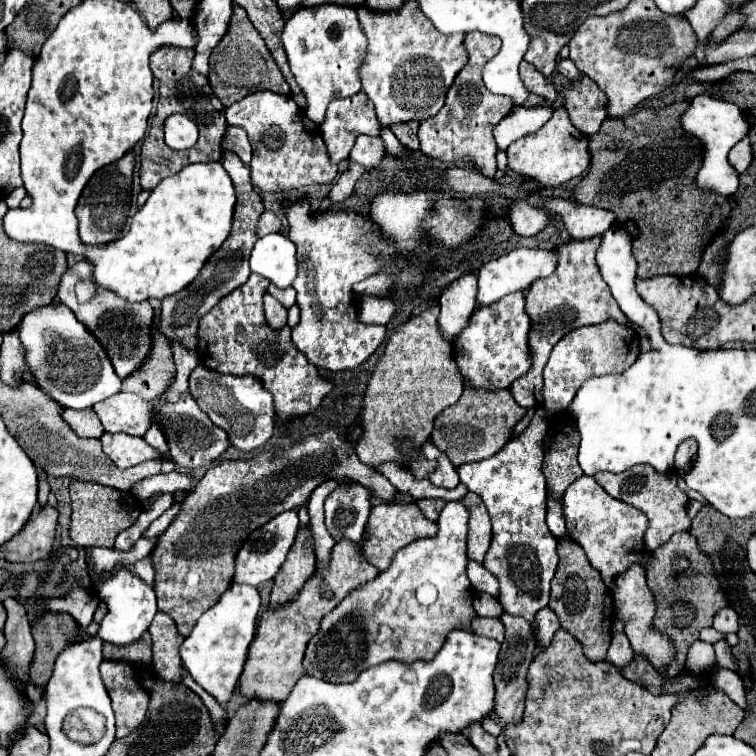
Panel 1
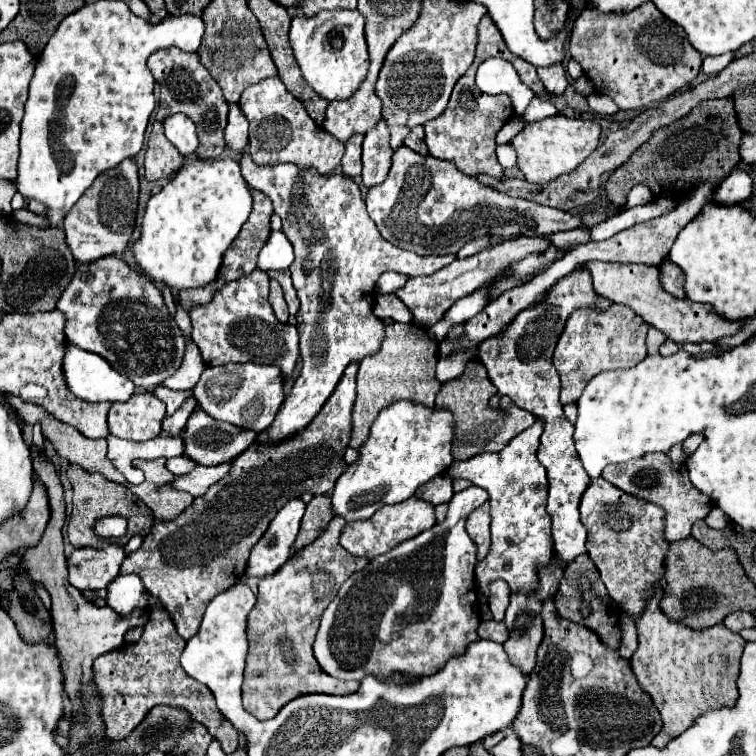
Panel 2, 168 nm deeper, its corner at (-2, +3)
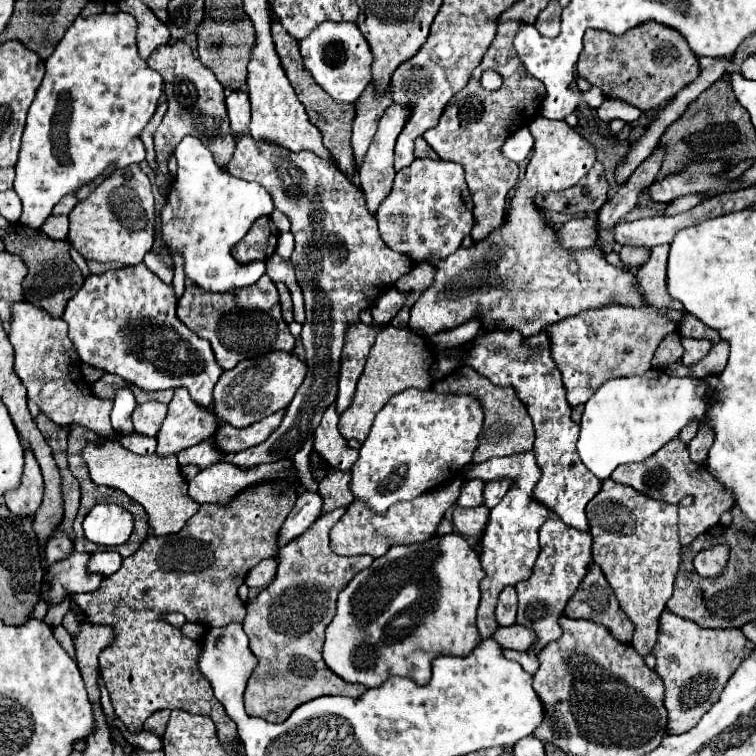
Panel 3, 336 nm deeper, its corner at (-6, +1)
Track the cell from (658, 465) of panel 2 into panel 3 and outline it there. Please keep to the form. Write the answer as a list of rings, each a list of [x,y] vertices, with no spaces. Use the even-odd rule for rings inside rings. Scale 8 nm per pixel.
[[[674,437],[672,441],[668,441],[660,451],[656,451],[652,457],[648,457],[642,463],[626,463],[620,465],[614,473],[612,479],[624,485],[634,487],[636,491],[652,497],[652,499],[660,499],[672,505],[680,505],[680,501],[684,497],[694,497],[694,503],[688,507],[682,507],[682,511],[678,511],[680,515],[680,543],[682,545],[690,545],[700,533],[710,531],[712,527],[716,527],[720,523],[720,515],[730,511],[734,505],[734,493],[730,493],[718,479],[714,479],[708,471],[708,467],[694,463],[688,455],[688,447],[680,441],[680,437]]]

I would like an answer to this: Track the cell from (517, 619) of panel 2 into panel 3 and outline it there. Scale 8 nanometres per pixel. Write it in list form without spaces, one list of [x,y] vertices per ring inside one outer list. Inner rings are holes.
[[[552,513],[544,525],[540,527],[540,555],[534,563],[532,577],[520,581],[516,585],[518,591],[518,617],[516,621],[524,627],[536,631],[538,641],[534,653],[540,653],[544,645],[558,639],[562,635],[562,627],[558,619],[564,615],[564,607],[568,599],[576,593],[580,581],[584,579],[588,565],[592,563],[592,535],[590,531],[578,531],[564,521],[556,513]]]

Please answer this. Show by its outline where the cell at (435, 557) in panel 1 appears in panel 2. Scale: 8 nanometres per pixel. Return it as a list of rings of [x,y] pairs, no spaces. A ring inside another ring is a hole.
[[[468,487],[460,493],[454,493],[450,503],[448,503],[448,513],[446,513],[446,519],[442,523],[436,523],[432,529],[428,531],[422,531],[420,535],[400,543],[398,547],[394,547],[392,551],[376,557],[370,561],[370,565],[364,569],[364,571],[358,571],[354,573],[338,591],[338,595],[332,599],[332,603],[326,607],[326,611],[322,613],[322,621],[320,621],[320,629],[318,629],[318,635],[316,635],[316,641],[314,641],[314,657],[318,661],[318,665],[322,667],[322,671],[326,671],[328,675],[336,677],[336,679],[356,679],[360,681],[364,675],[378,675],[378,677],[388,677],[390,673],[394,671],[402,671],[406,675],[412,677],[420,677],[420,675],[432,675],[436,671],[440,671],[440,667],[444,667],[444,663],[450,659],[450,655],[460,655],[460,651],[464,651],[464,647],[468,643],[472,643],[478,633],[478,629],[481,617],[477,609],[476,595],[476,579],[474,579],[474,565],[476,565],[476,543],[470,539],[468,531],[466,531],[466,519],[470,515],[470,511],[474,511],[476,507],[480,507],[482,503],[488,501],[488,493],[484,493],[480,487]]]

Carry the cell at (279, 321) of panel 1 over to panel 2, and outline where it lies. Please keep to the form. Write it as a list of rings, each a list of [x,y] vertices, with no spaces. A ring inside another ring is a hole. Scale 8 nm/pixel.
[[[270,279],[270,305],[272,305],[274,313],[276,313],[276,319],[280,323],[288,323],[288,307],[286,307],[284,295],[280,291],[280,285],[274,279]]]

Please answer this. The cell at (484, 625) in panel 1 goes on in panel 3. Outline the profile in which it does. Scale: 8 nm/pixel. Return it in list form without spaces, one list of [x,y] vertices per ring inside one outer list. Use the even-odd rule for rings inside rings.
[[[524,625],[498,627],[498,631],[492,637],[504,649],[514,649],[514,651],[530,651],[536,645],[536,633]]]

